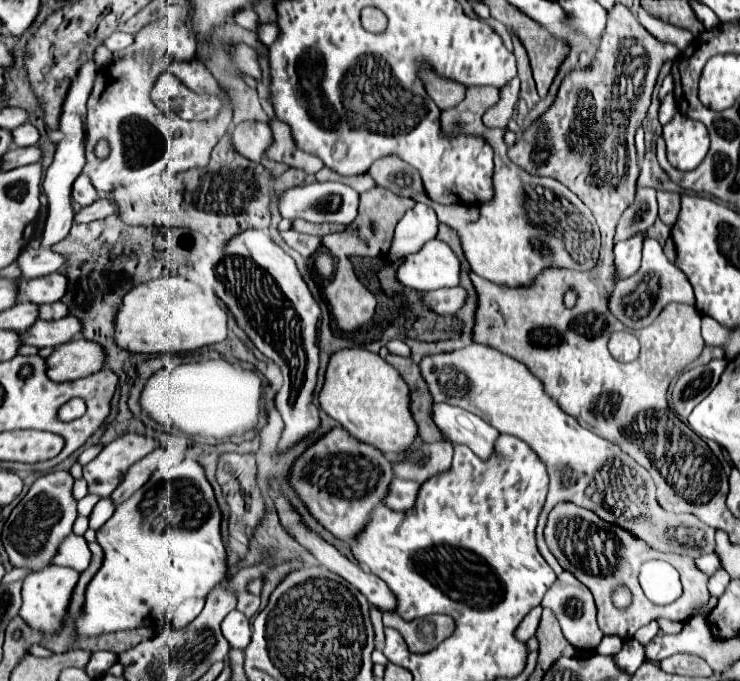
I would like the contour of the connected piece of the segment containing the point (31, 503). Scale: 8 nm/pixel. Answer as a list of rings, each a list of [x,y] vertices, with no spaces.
[[[56,470],[44,476],[38,476],[36,482],[30,486],[28,494],[12,510],[2,530],[4,548],[10,556],[12,566],[16,568],[26,566],[32,570],[40,570],[48,566],[54,554],[58,552],[58,546],[64,542],[68,534],[72,534],[72,524],[78,516],[76,512],[78,502],[72,496],[72,484],[74,484],[74,478],[66,470]]]

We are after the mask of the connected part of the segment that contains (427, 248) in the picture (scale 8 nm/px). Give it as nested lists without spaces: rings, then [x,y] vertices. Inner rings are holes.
[[[430,240],[428,244],[424,244],[424,248],[420,252],[406,256],[406,262],[398,268],[398,280],[404,286],[410,286],[418,292],[430,292],[430,290],[438,290],[438,288],[458,286],[460,284],[460,268],[462,268],[460,258],[450,250],[450,246],[446,242]]]

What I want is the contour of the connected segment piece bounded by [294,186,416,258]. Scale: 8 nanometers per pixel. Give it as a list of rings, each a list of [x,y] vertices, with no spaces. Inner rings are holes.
[[[372,188],[364,194],[360,194],[360,212],[356,216],[356,220],[346,228],[346,232],[336,232],[336,230],[328,230],[328,224],[308,224],[308,220],[294,220],[294,230],[298,232],[306,232],[306,234],[316,234],[316,236],[324,236],[324,246],[336,256],[386,256],[388,248],[392,244],[392,232],[398,224],[398,220],[404,216],[406,210],[414,208],[414,200],[410,198],[402,198],[392,194],[386,188]],[[334,232],[334,234],[330,234]]]

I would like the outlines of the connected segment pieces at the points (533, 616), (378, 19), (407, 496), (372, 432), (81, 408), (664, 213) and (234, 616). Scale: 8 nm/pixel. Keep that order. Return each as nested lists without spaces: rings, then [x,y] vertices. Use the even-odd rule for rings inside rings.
[[[536,606],[536,608],[532,608],[530,612],[528,612],[528,616],[520,622],[520,626],[518,626],[518,630],[516,630],[516,638],[518,640],[530,640],[534,634],[536,634],[536,630],[538,630],[538,624],[540,624],[540,616],[542,616],[542,606]]]
[[[364,8],[362,10],[362,26],[368,32],[384,32],[386,30],[386,18],[384,12],[376,8]]]
[[[394,478],[390,484],[390,492],[384,500],[384,504],[396,512],[406,512],[416,504],[416,496],[418,496],[420,486],[416,486],[410,480],[398,480]]]
[[[346,348],[332,354],[318,402],[320,408],[338,420],[354,438],[380,448],[386,454],[404,452],[412,448],[418,438],[418,424],[412,420],[408,384],[404,384],[404,378],[396,368],[370,350]]]
[[[72,398],[58,410],[58,420],[60,422],[70,422],[70,420],[76,420],[76,418],[84,416],[84,412],[86,412],[86,402],[82,398]]]
[[[657,191],[657,203],[660,212],[659,218],[667,225],[673,226],[680,212],[680,194],[669,191]]]
[[[232,610],[228,616],[222,620],[222,634],[230,642],[232,648],[246,648],[250,642],[250,620],[238,612]]]

